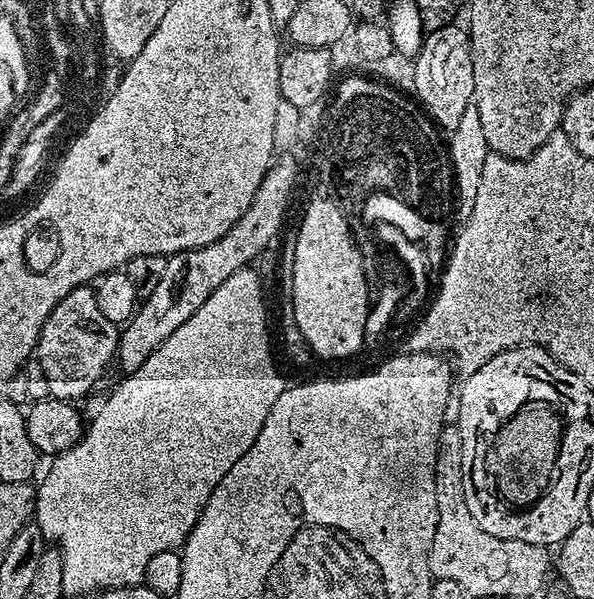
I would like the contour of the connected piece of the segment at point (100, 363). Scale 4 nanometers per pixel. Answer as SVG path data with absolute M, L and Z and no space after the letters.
M94 286L78 287L71 293L65 293L65 297L57 301L57 309L49 313L33 352L34 358L39 360L41 370L45 372L45 381L49 381L50 398L79 401L82 395L89 394L102 381L107 366L116 362L119 354L119 333L120 328L116 323L109 321L109 317L105 317L105 313L97 309Z

